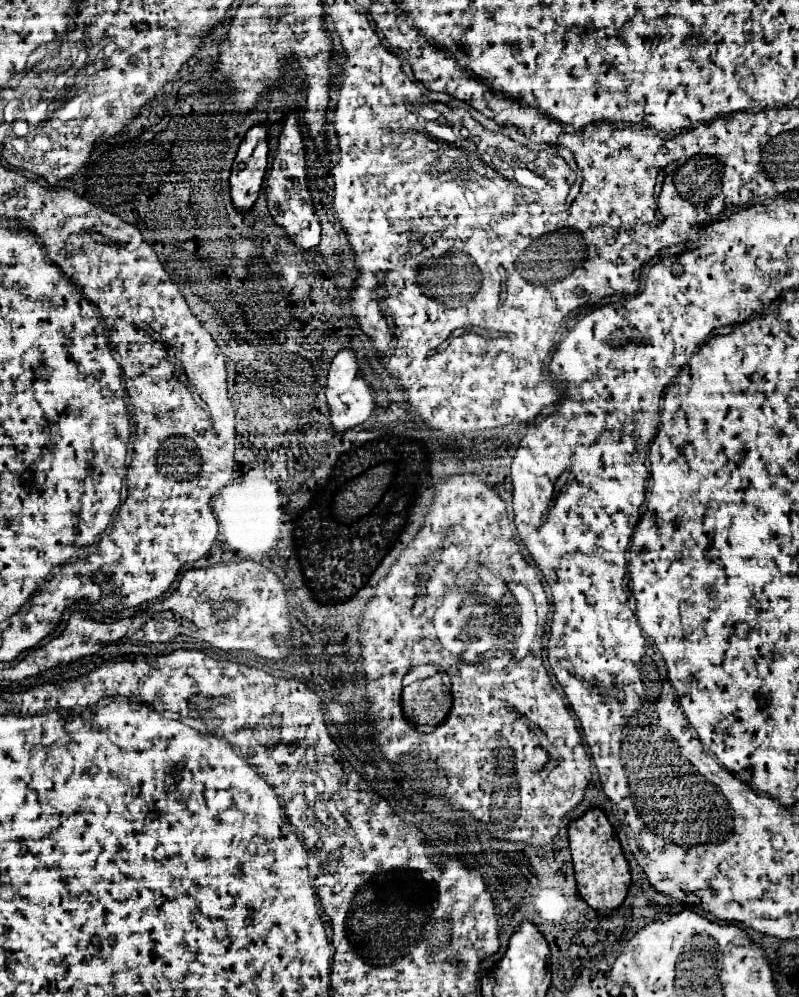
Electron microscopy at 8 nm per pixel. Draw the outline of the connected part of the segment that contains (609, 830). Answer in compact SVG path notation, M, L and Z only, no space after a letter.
M600 808L588 810L582 818L574 820L568 828L570 852L576 876L578 896L598 912L598 916L612 914L626 898L630 886L630 866L620 848L618 836Z

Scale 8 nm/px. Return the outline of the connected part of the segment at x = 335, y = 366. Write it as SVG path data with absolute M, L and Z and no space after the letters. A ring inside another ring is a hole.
M342 350L334 356L330 370L328 370L328 382L326 382L326 402L330 408L330 422L336 432L346 432L364 420L374 410L374 392L366 384L366 380L358 374L358 362L354 356L354 350Z

